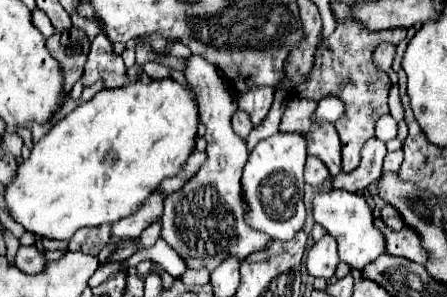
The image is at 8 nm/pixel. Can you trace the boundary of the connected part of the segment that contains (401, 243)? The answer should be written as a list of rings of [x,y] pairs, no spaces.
[[[378,218],[374,226],[386,238],[386,254],[390,254],[390,256],[402,256],[402,258],[408,258],[408,260],[418,262],[418,264],[426,262],[426,254],[420,248],[420,238],[418,238],[418,234],[414,230],[404,228],[400,232],[392,232],[392,230],[388,230],[382,224],[382,218]]]

